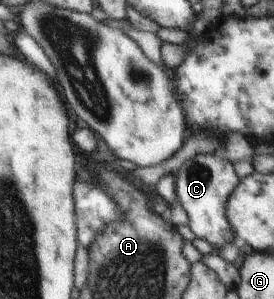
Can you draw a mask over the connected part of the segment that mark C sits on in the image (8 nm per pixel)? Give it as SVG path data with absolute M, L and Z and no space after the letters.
M198 153L185 160L175 176L176 201L182 205L188 215L188 226L199 239L222 249L226 243L235 241L234 228L226 218L226 202L238 186L240 179L236 170L226 158L215 153Z

